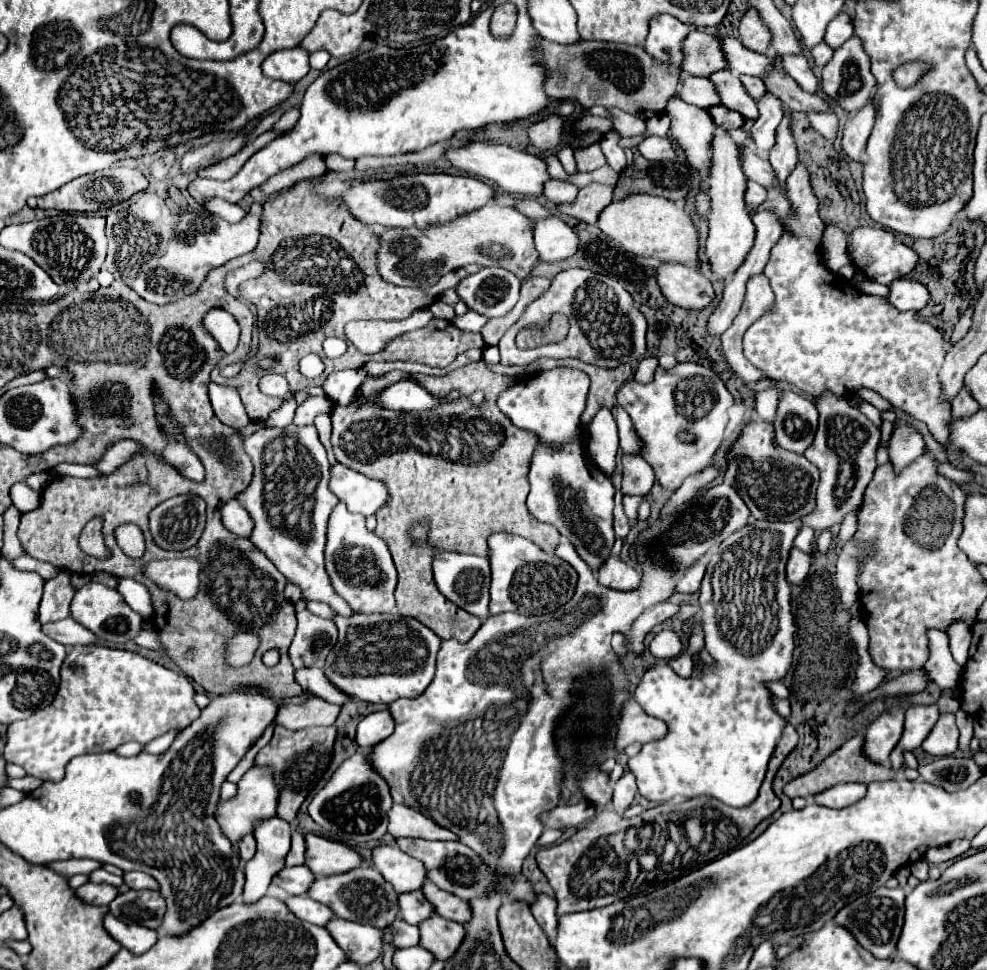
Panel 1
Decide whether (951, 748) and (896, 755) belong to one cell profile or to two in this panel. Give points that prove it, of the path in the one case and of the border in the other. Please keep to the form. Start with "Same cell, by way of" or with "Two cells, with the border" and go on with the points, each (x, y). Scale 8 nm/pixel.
Two cells, with the border (921, 747), (921, 744), (931, 733), (937, 720), (942, 715)

